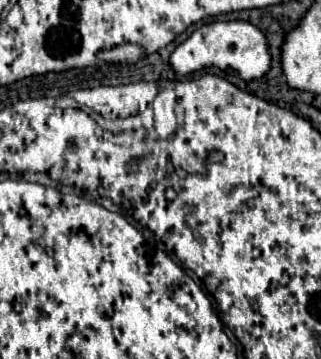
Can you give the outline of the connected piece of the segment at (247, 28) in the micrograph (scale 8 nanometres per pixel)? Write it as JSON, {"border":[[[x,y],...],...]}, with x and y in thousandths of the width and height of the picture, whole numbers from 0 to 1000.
{"border":[[[667,58],[629,70],[555,125],[530,159],[530,181],[561,209],[586,209],[636,187],[679,187],[692,198],[723,198],[760,226],[779,226],[810,220],[841,192],[841,131],[829,97],[773,58]]]}

